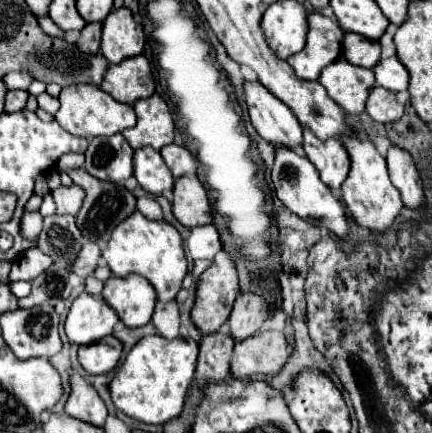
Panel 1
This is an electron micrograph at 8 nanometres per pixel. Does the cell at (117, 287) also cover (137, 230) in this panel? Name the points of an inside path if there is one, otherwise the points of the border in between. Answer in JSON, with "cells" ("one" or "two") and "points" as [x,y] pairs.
{"cells":"two","points":[[113,277],[127,278],[131,275],[144,277],[156,291],[157,302]]}

